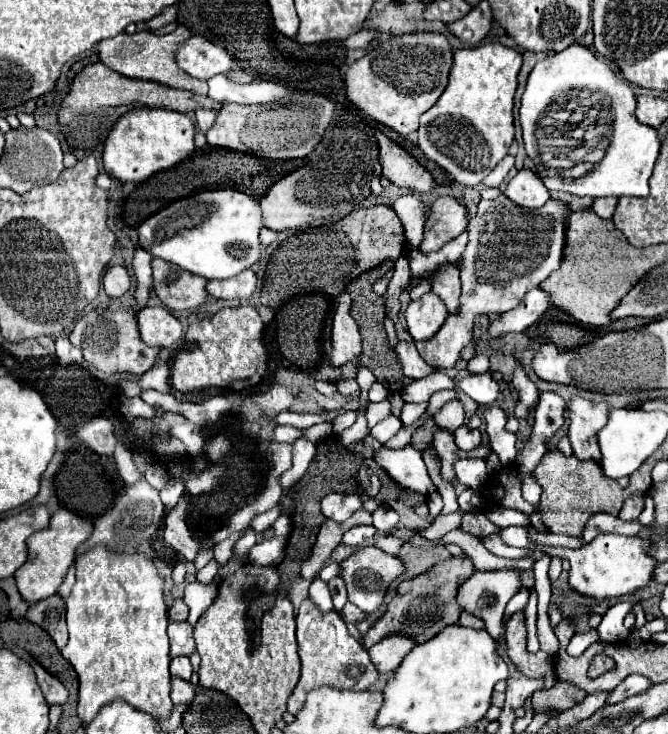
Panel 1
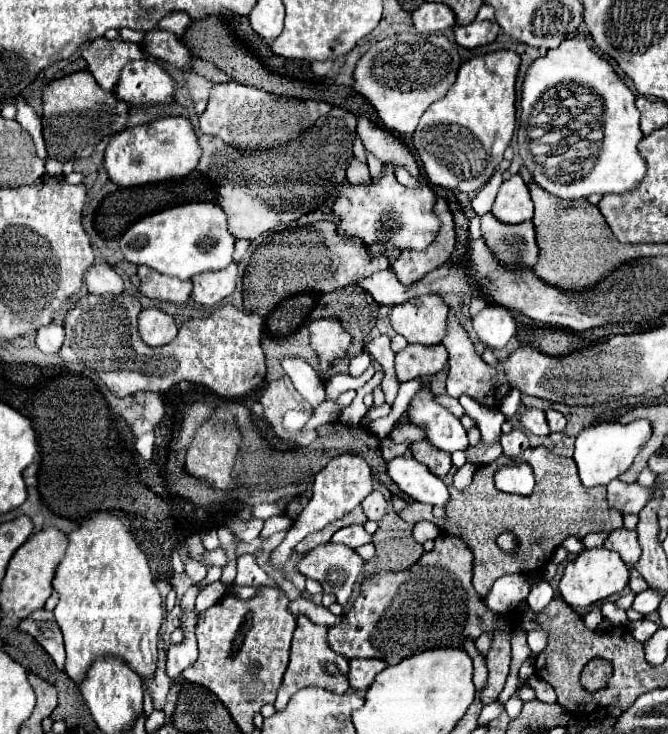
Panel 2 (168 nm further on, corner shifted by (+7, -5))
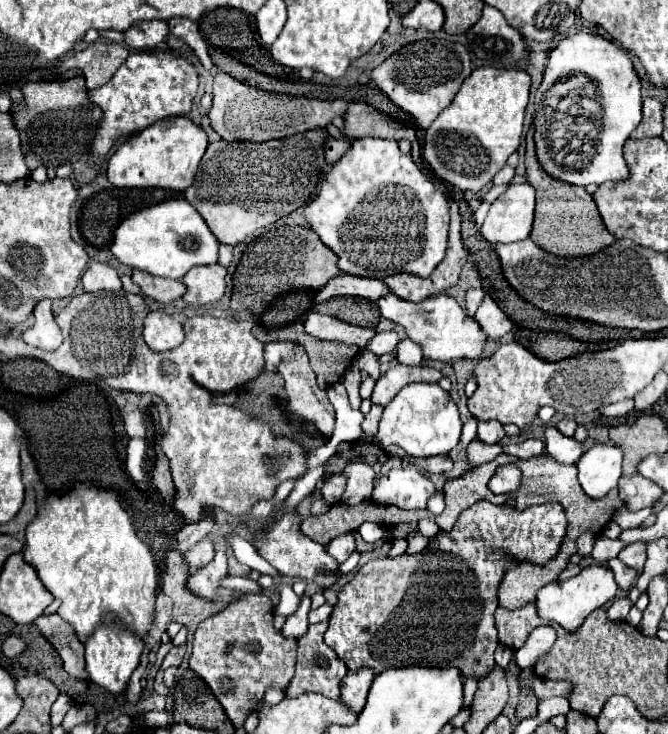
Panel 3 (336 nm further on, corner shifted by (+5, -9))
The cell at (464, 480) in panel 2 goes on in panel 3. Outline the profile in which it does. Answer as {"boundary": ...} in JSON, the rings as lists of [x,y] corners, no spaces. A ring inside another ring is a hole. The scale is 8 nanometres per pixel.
{"boundary":[[[474,438],[470,444],[468,444],[468,466],[462,474],[486,464],[486,462],[492,462],[498,454],[502,452],[502,446],[500,444],[494,444],[494,446],[488,446],[488,444],[482,444],[480,438]]]}

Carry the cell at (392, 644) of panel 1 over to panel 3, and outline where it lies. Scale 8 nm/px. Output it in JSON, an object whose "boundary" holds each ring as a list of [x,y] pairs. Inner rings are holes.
{"boundary":[[[348,670],[346,678],[342,680],[342,702],[348,708],[360,712],[366,704],[372,680],[374,680],[374,670],[358,670],[358,674]]]}

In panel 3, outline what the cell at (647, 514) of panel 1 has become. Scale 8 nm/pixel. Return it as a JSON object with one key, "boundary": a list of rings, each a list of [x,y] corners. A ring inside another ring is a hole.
{"boundary":[[[620,508],[618,514],[614,514],[612,520],[614,520],[622,530],[628,530],[628,528],[638,528],[650,514],[652,514],[650,508],[644,508],[644,510],[640,510],[640,512],[630,512],[630,510],[626,510],[626,508]]]}

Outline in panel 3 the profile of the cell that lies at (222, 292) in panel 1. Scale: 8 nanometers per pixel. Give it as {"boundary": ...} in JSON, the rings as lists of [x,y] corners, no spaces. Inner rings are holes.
{"boundary":[[[220,264],[196,266],[192,268],[182,282],[186,284],[186,294],[182,296],[188,304],[212,304],[224,296],[228,270]]]}

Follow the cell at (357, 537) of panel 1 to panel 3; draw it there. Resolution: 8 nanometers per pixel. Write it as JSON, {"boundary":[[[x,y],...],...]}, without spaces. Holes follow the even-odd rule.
{"boundary":[[[356,532],[342,534],[342,536],[334,538],[328,544],[328,550],[330,550],[332,558],[336,558],[338,562],[346,562],[346,558],[356,550]]]}

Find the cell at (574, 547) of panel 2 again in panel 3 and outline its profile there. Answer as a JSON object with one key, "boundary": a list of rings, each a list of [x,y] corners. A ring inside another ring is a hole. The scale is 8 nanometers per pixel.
{"boundary":[[[598,536],[596,540],[594,540],[594,550],[592,550],[592,558],[596,560],[596,562],[608,562],[610,558],[616,558],[618,556],[618,552],[624,548],[624,544],[620,542],[620,540],[610,540],[610,538],[606,538],[606,536]]]}

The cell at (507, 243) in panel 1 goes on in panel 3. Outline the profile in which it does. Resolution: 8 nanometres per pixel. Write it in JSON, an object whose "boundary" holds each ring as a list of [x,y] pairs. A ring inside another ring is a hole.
{"boundary":[[[396,364],[392,368],[388,368],[380,380],[376,382],[374,386],[374,392],[372,392],[372,402],[374,404],[382,404],[386,406],[388,402],[394,400],[394,396],[410,382],[438,382],[442,378],[441,372],[438,372],[436,368],[432,366],[424,366],[424,364],[418,364],[418,366],[406,366],[406,364]]]}

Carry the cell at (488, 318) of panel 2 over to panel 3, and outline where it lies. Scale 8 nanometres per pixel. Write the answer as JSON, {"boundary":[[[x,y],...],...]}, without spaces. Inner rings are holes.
{"boundary":[[[486,296],[478,308],[478,312],[474,314],[474,320],[478,322],[478,326],[482,328],[482,332],[486,334],[486,338],[490,340],[500,340],[502,336],[506,336],[512,330],[512,322],[508,320],[508,316],[492,302],[490,296]]]}

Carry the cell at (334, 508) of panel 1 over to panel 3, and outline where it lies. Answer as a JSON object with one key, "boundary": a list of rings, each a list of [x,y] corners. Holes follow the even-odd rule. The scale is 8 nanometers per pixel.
{"boundary":[[[356,458],[350,460],[346,464],[346,468],[342,470],[344,478],[346,478],[346,488],[344,494],[340,496],[338,504],[342,506],[356,506],[358,502],[366,502],[372,498],[372,490],[374,490],[374,470],[370,464],[366,464],[364,460]]]}

